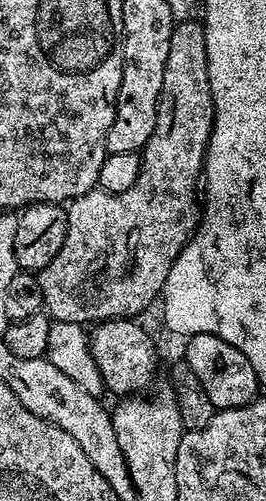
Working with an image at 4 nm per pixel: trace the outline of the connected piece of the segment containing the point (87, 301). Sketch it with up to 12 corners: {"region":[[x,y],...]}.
{"region":[[204,25],[172,29],[138,182],[67,205],[53,321],[128,318],[196,231]]}

